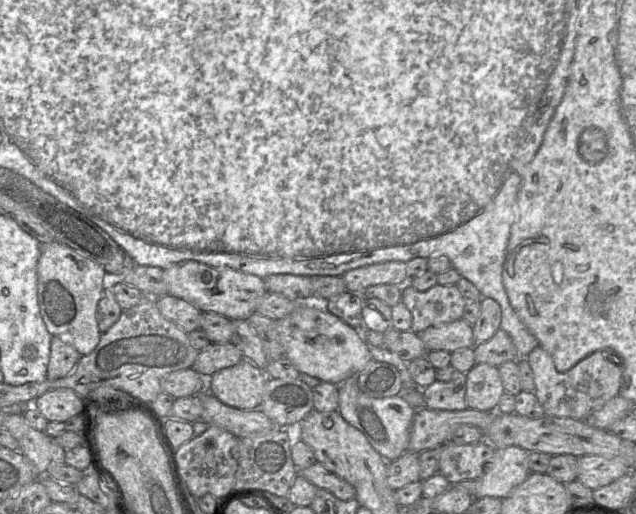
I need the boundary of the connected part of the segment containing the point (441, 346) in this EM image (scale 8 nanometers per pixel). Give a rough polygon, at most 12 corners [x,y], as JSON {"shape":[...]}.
{"shape":[[463,319],[418,334],[429,351],[450,353],[474,346]]}

